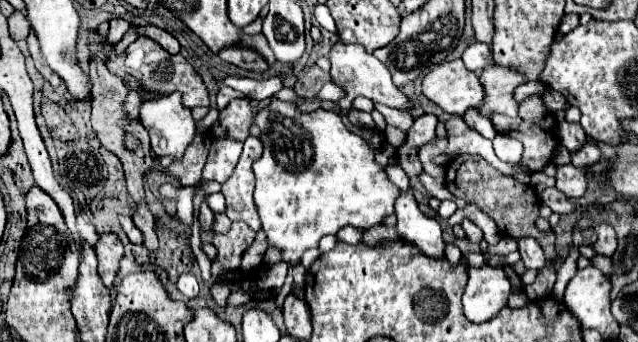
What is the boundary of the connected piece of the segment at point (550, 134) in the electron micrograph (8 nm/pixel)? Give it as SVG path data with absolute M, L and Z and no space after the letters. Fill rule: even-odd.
M531 96L525 98L519 106L519 114L515 118L503 116L503 114L493 114L491 116L493 128L509 138L515 138L523 144L523 156L521 156L521 164L529 170L529 172L541 172L543 166L547 166L559 146L559 130L557 130L557 120L555 114L551 110L545 108L543 98L541 96Z

